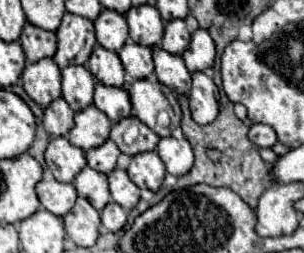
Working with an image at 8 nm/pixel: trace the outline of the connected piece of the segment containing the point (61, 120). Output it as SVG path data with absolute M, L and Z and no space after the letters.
M55 99L45 109L43 127L45 127L49 137L65 137L75 125L73 117L75 117L75 111L67 105L67 101L65 99Z

